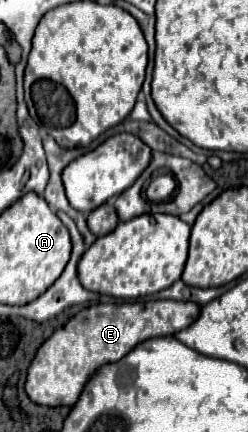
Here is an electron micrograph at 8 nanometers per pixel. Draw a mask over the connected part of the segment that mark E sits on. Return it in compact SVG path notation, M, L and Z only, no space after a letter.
M140 301L140 303L108 303L92 305L78 311L66 325L56 329L36 351L24 383L30 401L46 407L74 405L86 381L104 363L120 361L134 345L164 335L176 335L192 325L200 315L200 307L192 301Z

